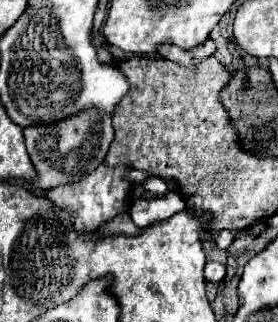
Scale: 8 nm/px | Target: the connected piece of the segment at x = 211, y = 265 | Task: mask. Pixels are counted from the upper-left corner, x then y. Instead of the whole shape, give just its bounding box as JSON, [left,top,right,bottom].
[204,262,226,282]

